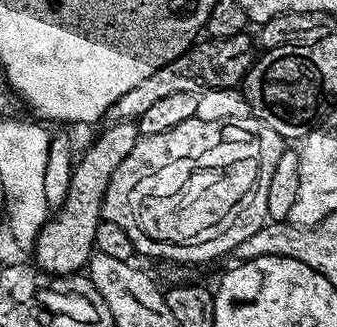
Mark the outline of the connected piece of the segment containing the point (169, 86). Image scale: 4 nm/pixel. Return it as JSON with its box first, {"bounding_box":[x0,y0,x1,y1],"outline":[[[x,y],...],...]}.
{"bounding_box":[104,33,255,122],"outline":[[[248,33],[239,36],[227,36],[226,38],[206,37],[198,40],[184,50],[171,64],[163,64],[159,72],[151,72],[147,80],[143,80],[137,87],[131,88],[111,108],[105,113],[104,121],[110,122],[137,122],[143,112],[151,109],[151,104],[156,104],[158,100],[163,100],[163,96],[172,96],[174,92],[191,92],[200,95],[207,90],[218,90],[227,88],[228,90],[240,87],[244,83],[245,75],[255,61],[255,42]]]}

